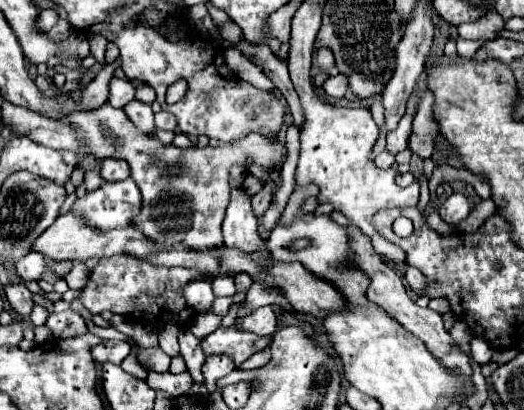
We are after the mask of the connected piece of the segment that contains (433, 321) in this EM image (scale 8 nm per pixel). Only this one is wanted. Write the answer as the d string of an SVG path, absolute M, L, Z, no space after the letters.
M348 227L348 235L350 235L350 247L356 251L356 263L358 263L358 267L370 277L368 299L374 301L376 305L380 305L380 307L382 307L390 317L394 317L404 329L408 329L412 335L416 335L416 337L428 347L428 351L430 351L438 361L442 361L444 367L450 367L452 371L458 371L460 375L466 375L466 377L470 379L470 377L472 377L470 357L468 357L464 351L460 351L460 349L454 347L454 341L452 341L450 333L448 333L448 331L444 329L444 325L442 325L442 315L440 315L440 313L434 313L430 307L426 307L426 309L418 307L418 305L408 297L408 293L406 293L400 277L392 271L390 265L386 265L386 263L380 259L380 255L374 251L370 239L368 239L360 229Z

